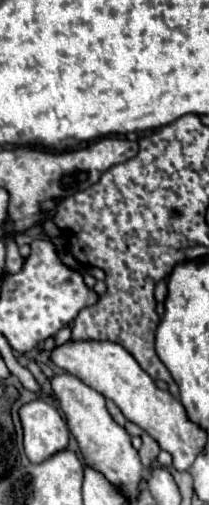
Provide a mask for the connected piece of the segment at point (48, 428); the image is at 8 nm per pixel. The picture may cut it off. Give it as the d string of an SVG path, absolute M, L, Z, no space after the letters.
M36 399L18 411L24 429L24 451L32 463L42 463L68 447L68 427L62 413L48 401Z

